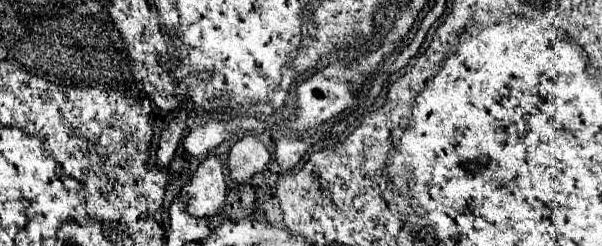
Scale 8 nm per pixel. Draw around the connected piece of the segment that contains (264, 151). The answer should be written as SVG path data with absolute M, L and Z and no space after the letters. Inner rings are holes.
M244 136L228 154L228 170L236 182L248 180L252 174L262 172L270 162L270 152L256 136Z

